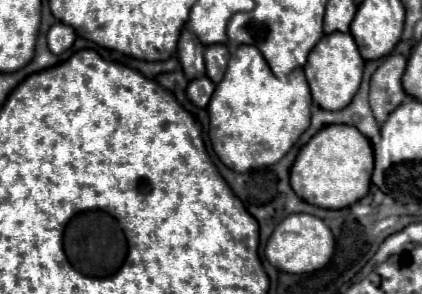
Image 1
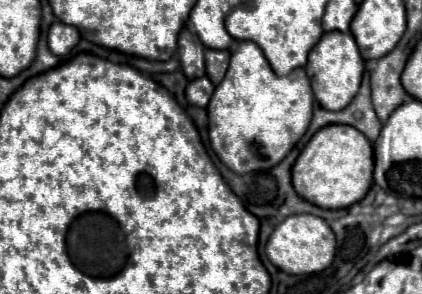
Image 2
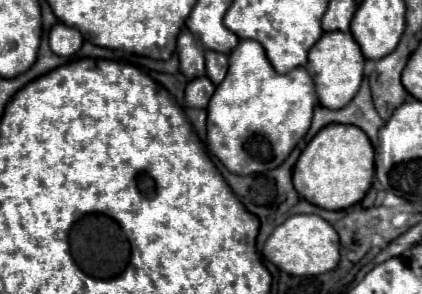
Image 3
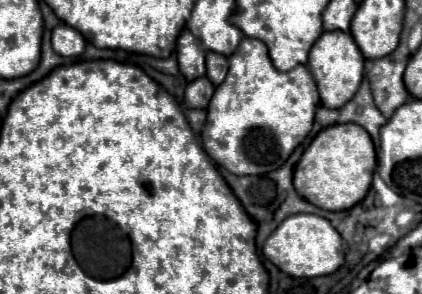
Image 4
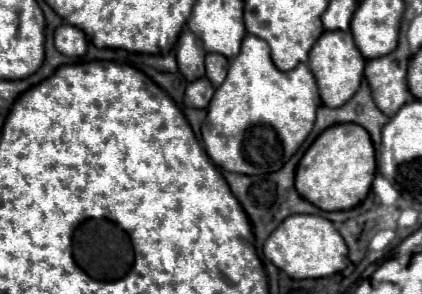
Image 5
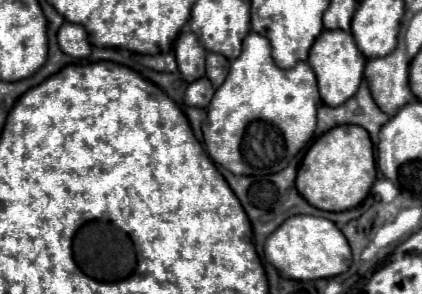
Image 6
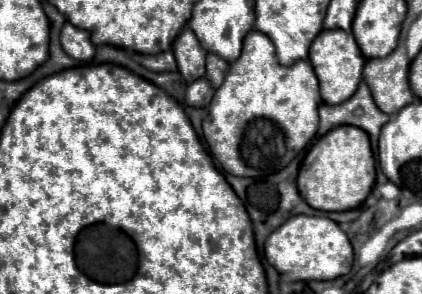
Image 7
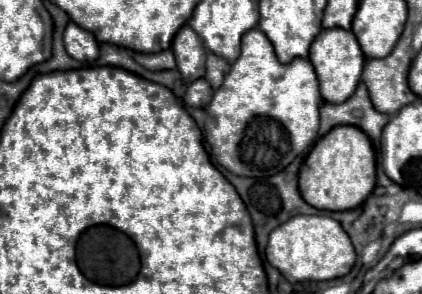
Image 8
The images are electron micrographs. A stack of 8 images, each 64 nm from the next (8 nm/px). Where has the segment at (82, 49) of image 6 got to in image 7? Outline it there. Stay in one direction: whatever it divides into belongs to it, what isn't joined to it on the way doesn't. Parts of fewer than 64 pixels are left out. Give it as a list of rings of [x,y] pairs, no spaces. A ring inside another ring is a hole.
[[[66,22],[62,28],[60,44],[62,44],[64,52],[76,60],[92,60],[92,56],[94,56],[94,44],[90,42],[88,32],[72,26],[70,22]]]

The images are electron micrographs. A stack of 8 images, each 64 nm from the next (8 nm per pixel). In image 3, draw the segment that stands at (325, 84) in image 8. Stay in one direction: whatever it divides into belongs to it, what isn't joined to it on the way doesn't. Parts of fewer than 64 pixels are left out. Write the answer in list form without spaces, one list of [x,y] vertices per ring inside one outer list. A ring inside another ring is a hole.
[[[324,32],[322,38],[308,52],[306,70],[314,80],[320,104],[330,110],[340,110],[360,88],[364,76],[364,56],[350,32]]]

